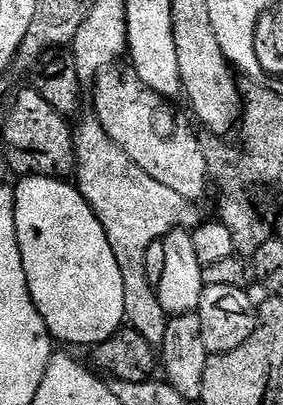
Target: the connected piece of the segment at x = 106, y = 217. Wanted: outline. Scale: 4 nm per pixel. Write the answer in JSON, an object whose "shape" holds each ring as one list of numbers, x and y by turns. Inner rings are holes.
{"shape":[[87,115,87,118,73,129,73,142,75,145,75,172,73,174,74,184,77,186,79,193,89,203,89,207,97,215,105,235,109,239,109,247,113,247,113,256,117,259,117,267,121,267,121,280,125,283,125,321,130,328,141,335,152,347,162,346,165,339,165,327,169,320,167,312,161,307,159,294,156,286,147,282,145,275,145,255,147,248,155,241,162,241,163,238,171,234,174,229,186,229,188,231,200,224,198,204,181,199,177,191,169,191,161,183,149,179,141,167,137,167,105,135,99,120,93,115]]}

